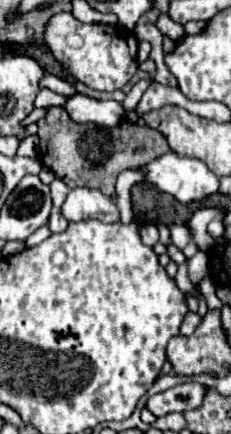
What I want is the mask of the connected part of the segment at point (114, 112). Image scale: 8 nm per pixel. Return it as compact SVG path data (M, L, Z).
M85 95L69 97L65 103L65 109L75 123L91 121L91 123L105 125L105 127L119 125L125 113L123 105L117 101L99 101L99 99L91 99Z

